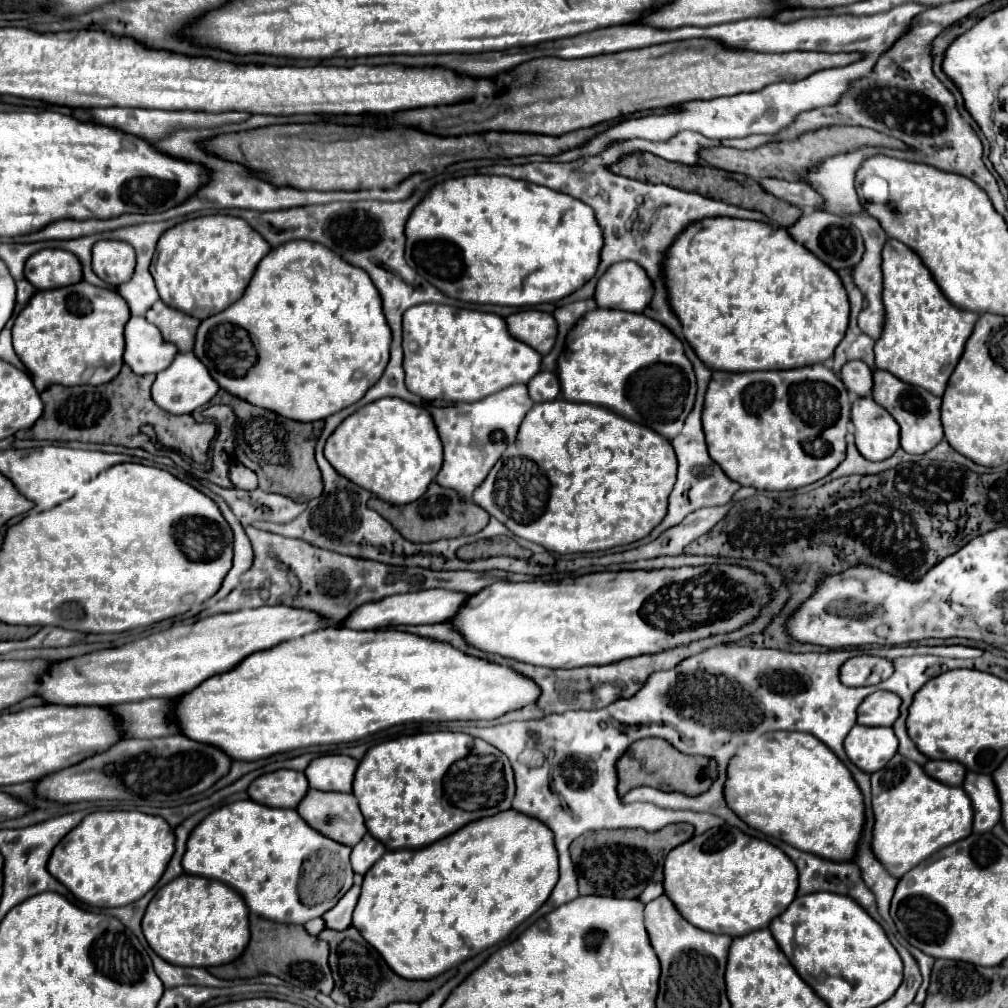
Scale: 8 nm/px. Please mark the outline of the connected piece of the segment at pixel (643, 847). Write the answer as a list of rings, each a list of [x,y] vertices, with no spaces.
[[[669,824],[659,832],[647,830],[597,830],[585,832],[571,844],[571,858],[577,862],[579,894],[599,894],[615,898],[637,898],[645,886],[663,882],[665,856],[679,844],[693,838],[693,826]]]

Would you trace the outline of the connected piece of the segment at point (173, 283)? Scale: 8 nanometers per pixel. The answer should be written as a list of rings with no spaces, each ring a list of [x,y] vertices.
[[[201,216],[169,228],[157,242],[153,280],[167,306],[203,320],[219,314],[243,296],[257,264],[271,246],[245,220],[233,216]]]

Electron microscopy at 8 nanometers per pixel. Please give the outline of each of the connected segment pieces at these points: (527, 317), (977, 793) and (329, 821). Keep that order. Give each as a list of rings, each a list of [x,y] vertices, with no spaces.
[[[521,310],[505,318],[511,336],[535,348],[541,356],[549,354],[557,340],[557,322],[541,310]]]
[[[967,772],[963,790],[973,802],[973,832],[991,832],[991,828],[1001,820],[1001,800],[993,778],[987,774]]]
[[[309,790],[309,794],[301,800],[301,804],[297,806],[297,812],[301,814],[301,818],[315,828],[317,832],[321,832],[323,836],[337,840],[341,844],[347,846],[355,846],[367,832],[365,828],[365,820],[363,814],[359,810],[359,804],[355,800],[353,794],[341,794],[341,792],[319,792],[319,790]]]

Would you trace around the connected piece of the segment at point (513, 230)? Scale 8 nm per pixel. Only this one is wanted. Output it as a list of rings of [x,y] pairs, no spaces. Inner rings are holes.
[[[481,174],[451,178],[431,188],[411,212],[405,226],[405,260],[443,294],[463,302],[499,306],[557,302],[579,290],[597,272],[601,226],[595,220],[593,210],[581,200],[539,184]]]

